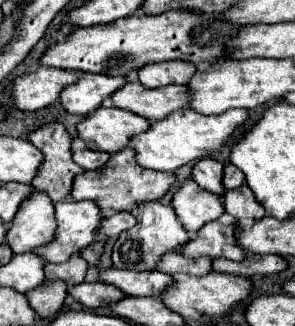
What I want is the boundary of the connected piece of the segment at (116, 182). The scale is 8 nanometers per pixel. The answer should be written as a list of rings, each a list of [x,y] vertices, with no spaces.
[[[125,147],[123,151],[115,153],[109,161],[107,167],[99,171],[85,171],[75,177],[71,197],[75,201],[81,199],[91,199],[97,201],[103,211],[133,211],[145,201],[159,201],[161,197],[167,195],[167,191],[175,183],[175,173],[163,173],[163,171],[151,171],[138,165],[135,160],[135,151],[131,147]]]

